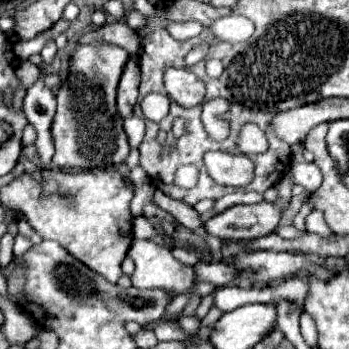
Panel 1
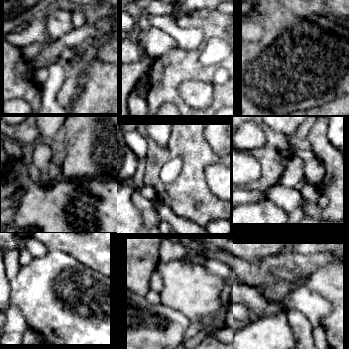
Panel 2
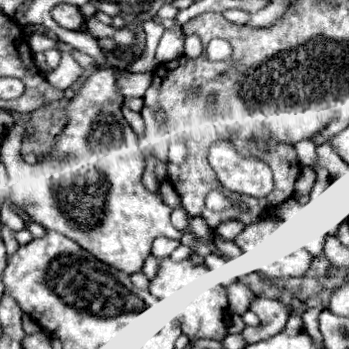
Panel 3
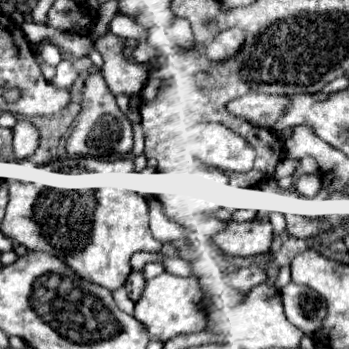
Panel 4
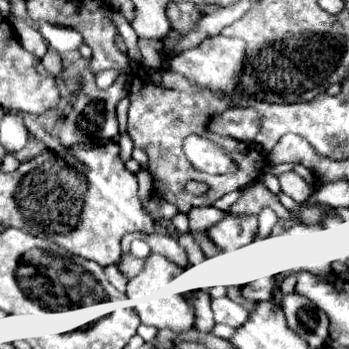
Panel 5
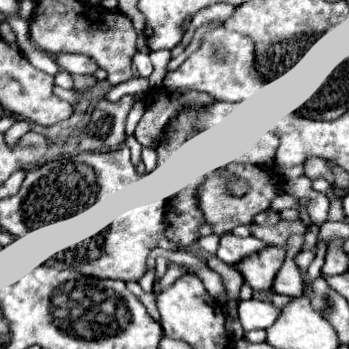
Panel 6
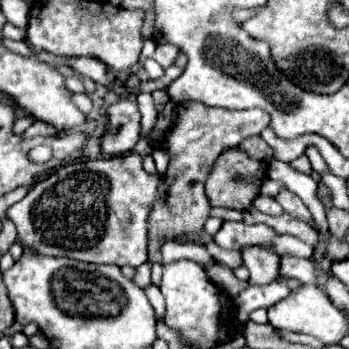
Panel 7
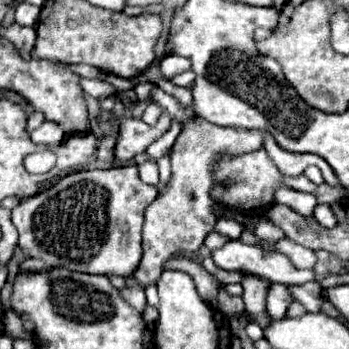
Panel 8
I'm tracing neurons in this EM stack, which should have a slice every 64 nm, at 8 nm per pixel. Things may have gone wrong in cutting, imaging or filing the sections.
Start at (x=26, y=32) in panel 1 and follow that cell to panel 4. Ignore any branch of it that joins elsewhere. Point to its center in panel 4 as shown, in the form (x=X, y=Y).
(x=68, y=15)

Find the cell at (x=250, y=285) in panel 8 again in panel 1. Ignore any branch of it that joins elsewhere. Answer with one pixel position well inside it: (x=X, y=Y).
(x=243, y=223)

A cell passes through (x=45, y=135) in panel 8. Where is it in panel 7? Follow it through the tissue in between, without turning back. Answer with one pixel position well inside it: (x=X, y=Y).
(x=38, y=129)

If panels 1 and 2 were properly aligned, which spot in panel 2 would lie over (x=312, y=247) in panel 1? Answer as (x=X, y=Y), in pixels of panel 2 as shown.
(x=319, y=259)

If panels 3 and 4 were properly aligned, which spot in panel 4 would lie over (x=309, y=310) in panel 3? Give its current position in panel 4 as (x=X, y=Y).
(x=272, y=280)

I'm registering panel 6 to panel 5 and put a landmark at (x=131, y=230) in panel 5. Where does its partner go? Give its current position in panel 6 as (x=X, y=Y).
(x=153, y=246)

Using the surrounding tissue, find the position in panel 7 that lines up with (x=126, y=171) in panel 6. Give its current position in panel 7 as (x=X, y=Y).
(x=137, y=177)

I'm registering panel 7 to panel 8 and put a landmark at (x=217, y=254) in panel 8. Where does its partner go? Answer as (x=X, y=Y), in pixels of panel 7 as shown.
(x=221, y=237)

